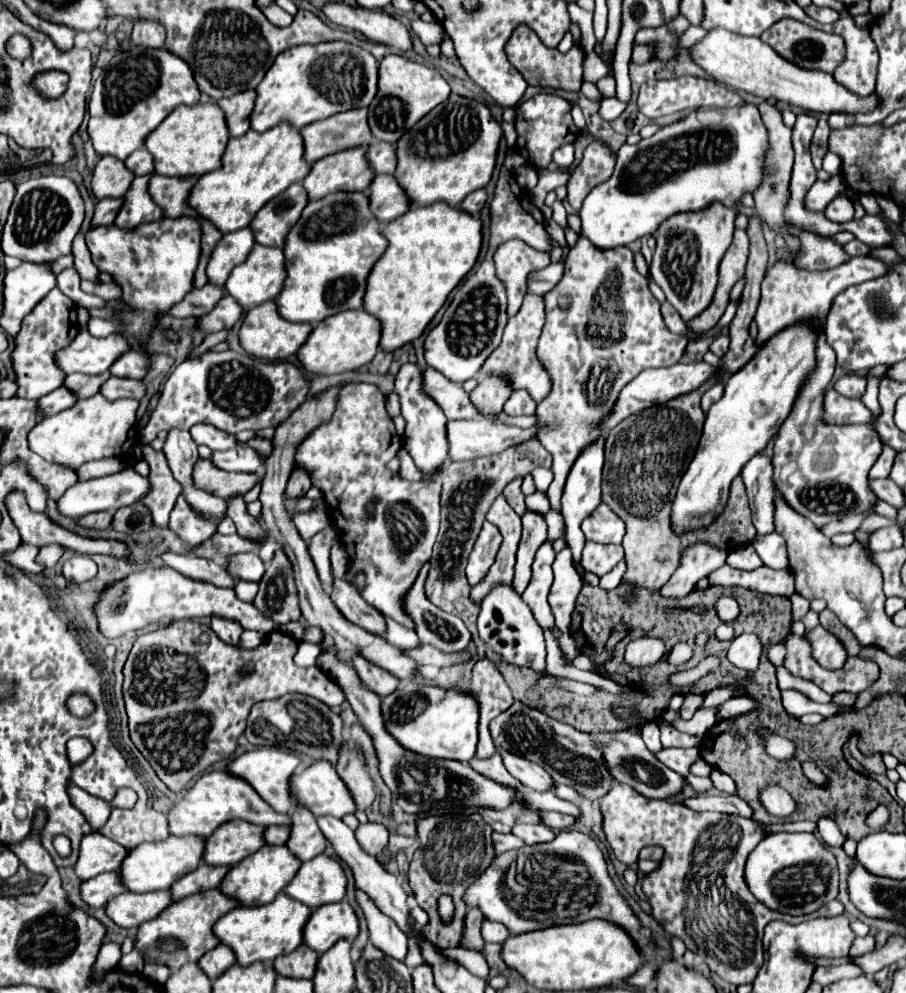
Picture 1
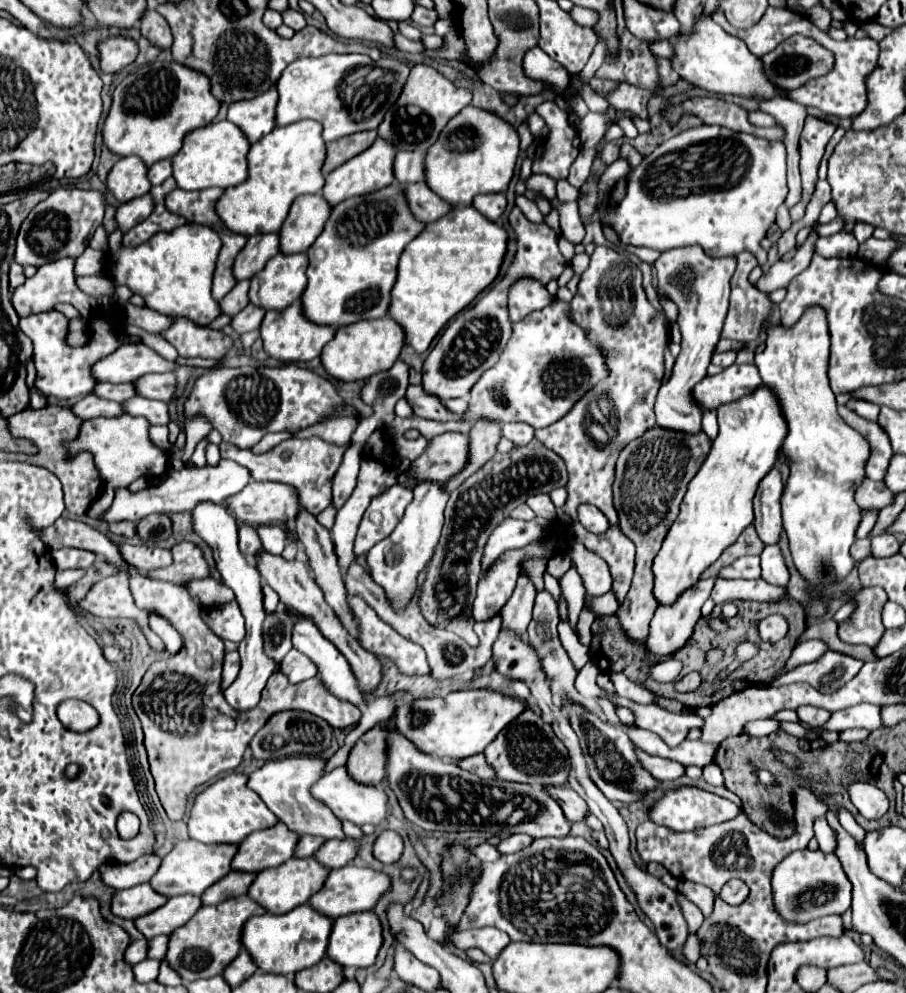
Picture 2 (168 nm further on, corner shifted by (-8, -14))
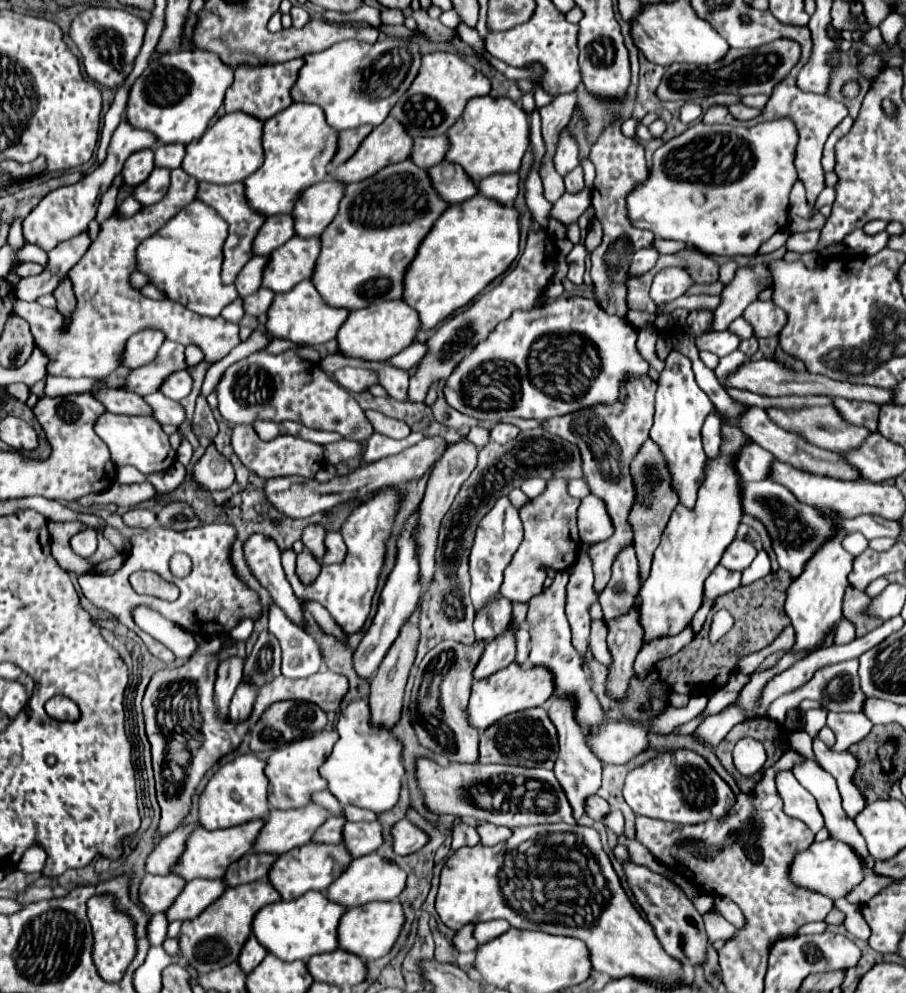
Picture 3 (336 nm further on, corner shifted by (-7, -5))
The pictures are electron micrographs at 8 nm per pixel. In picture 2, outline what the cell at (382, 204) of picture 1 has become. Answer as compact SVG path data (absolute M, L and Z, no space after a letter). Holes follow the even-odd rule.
M416 182L412 186L404 186L404 190L408 194L408 202L412 206L412 212L424 224L436 222L438 218L446 216L452 210L452 204L448 204L438 194L434 194L426 182Z

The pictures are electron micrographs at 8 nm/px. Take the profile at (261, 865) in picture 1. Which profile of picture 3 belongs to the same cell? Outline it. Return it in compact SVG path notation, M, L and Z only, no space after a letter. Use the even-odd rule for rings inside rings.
M307 843L303 847L295 847L283 855L279 855L279 861L271 865L271 873L267 875L267 881L279 891L279 895L289 901L295 897L301 897L307 891L325 891L351 863L351 855L345 851L343 845L319 845L319 843Z

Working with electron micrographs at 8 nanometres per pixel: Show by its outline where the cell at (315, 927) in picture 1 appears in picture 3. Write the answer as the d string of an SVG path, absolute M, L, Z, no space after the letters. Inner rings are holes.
M373 901L363 907L351 907L339 921L339 947L343 951L351 951L363 961L373 961L383 957L395 943L399 931L403 927L403 909L401 903L395 901Z

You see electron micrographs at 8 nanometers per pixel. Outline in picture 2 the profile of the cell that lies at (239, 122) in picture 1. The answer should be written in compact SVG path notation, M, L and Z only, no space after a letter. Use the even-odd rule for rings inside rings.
M272 86L250 100L232 102L228 106L228 120L234 122L250 142L258 142L276 126L276 104L278 90L276 86Z

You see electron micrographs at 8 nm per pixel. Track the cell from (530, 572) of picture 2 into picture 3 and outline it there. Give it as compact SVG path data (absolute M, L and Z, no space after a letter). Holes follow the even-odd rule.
M555 479L547 483L547 491L543 495L531 499L521 509L525 539L505 569L505 581L501 585L501 593L505 597L511 601L529 601L531 597L543 593L543 581L547 577L541 569L543 565L549 565L555 571L563 571L575 563L581 545L577 535L577 507L579 501L567 495L567 481Z

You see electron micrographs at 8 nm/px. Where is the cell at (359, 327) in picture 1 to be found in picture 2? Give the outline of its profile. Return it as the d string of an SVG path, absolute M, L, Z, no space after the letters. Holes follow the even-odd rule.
M384 316L372 322L356 322L352 326L340 326L336 330L334 340L328 342L328 346L324 346L320 360L330 376L344 382L354 382L354 380L364 380L368 374L388 370L398 360L404 344L406 344L406 334L402 326L390 316Z

